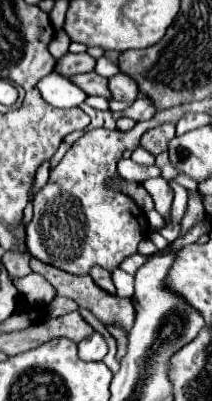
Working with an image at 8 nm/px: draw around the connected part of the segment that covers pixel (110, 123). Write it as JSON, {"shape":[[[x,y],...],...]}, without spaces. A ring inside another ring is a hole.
{"shape":[[[82,103],[79,107],[90,115],[90,119],[92,119],[90,127],[106,127],[108,130],[116,129],[116,117],[114,117],[112,111],[96,111],[86,103]]]}

